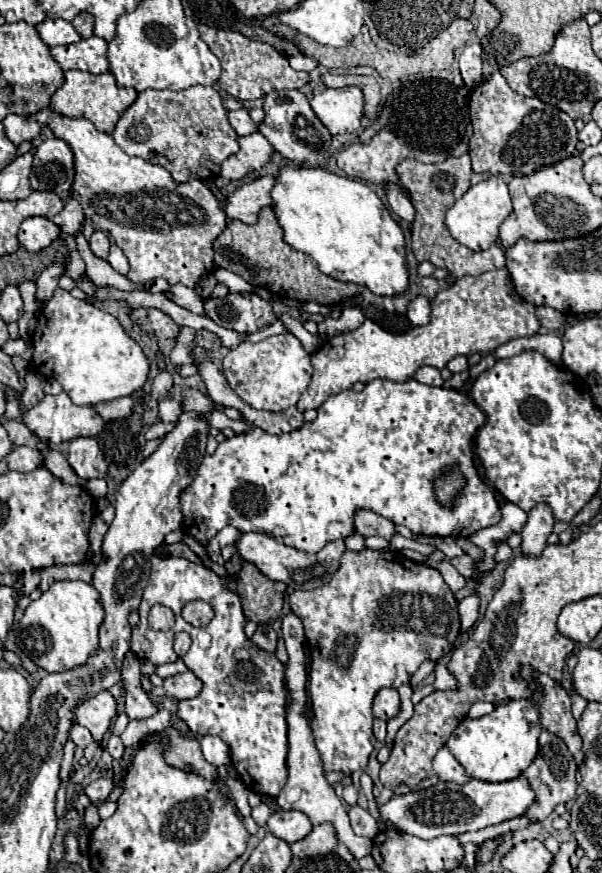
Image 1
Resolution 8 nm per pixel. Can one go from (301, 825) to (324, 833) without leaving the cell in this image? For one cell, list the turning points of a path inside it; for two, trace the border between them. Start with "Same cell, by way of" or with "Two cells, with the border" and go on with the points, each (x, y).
Two cells, with the border (290, 845), (305, 838), (305, 836), (307, 836), (307, 834), (311, 832), (314, 825)

